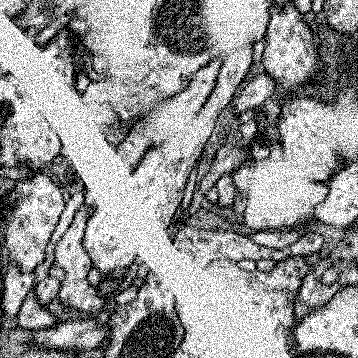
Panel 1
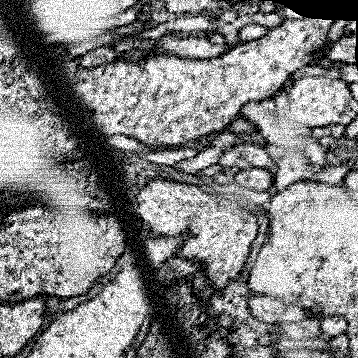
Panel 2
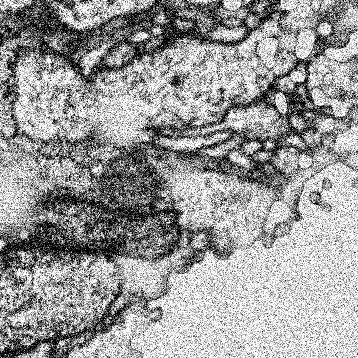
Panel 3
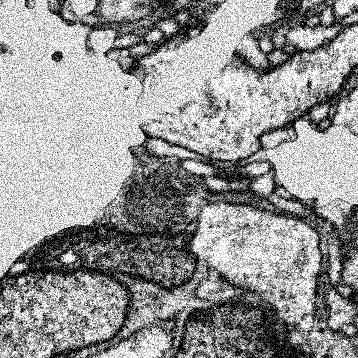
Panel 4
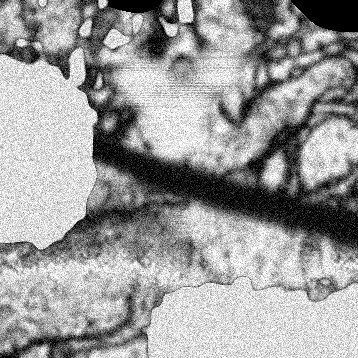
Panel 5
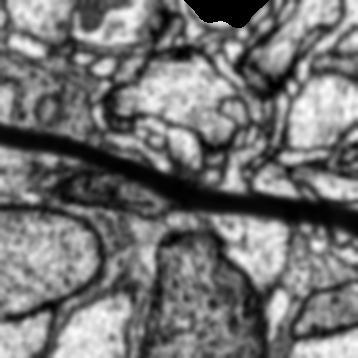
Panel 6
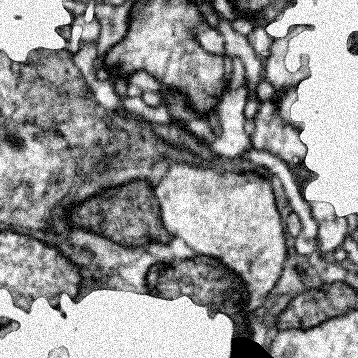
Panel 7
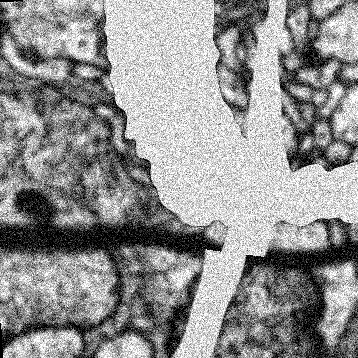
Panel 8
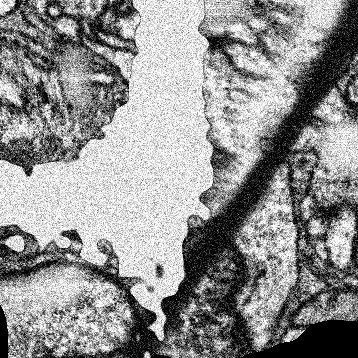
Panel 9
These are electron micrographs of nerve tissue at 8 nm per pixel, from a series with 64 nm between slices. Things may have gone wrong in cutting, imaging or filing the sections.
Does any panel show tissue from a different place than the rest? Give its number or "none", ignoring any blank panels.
1

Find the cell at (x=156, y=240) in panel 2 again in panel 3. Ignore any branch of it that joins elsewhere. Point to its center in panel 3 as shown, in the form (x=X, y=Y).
(x=200, y=242)

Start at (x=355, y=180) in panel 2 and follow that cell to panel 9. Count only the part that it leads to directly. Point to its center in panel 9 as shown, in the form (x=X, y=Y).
(x=333, y=109)

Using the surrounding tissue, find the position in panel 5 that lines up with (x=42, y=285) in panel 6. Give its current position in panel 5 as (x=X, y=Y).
(x=40, y=325)

